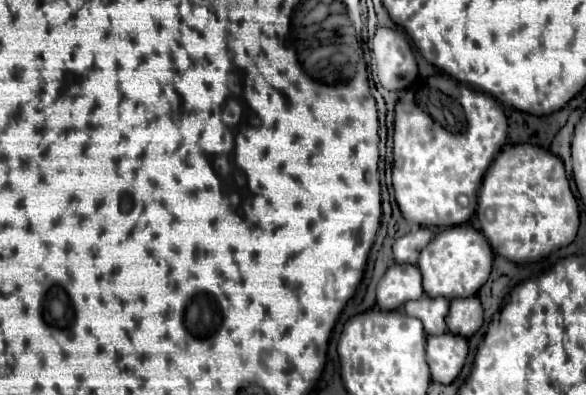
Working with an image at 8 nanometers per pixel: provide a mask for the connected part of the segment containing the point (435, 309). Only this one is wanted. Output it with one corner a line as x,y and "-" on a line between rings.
424,294
418,300
406,302
404,310
408,316
422,320
426,334
446,332
446,314
448,314
448,300
446,298
430,298

